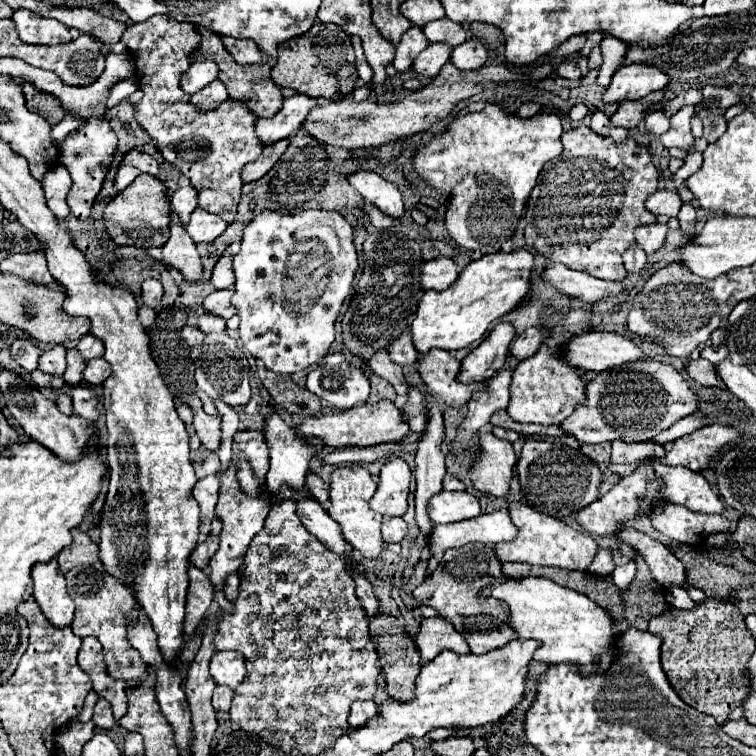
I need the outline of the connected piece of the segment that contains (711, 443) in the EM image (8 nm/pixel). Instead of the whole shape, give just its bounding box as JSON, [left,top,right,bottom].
[663,426,741,470]

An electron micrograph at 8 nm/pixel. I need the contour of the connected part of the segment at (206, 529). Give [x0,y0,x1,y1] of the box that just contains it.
[193,474,221,542]

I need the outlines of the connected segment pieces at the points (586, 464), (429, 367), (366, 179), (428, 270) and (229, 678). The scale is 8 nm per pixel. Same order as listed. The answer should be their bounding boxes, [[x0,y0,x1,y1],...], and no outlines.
[[517,440,603,520],[417,348,483,408],[347,172,405,220],[419,256,459,292],[209,652,245,688]]

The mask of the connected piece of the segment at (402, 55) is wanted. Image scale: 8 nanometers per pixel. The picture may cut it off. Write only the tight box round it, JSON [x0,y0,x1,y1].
[393,26,427,72]

